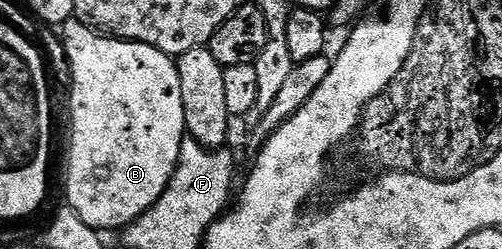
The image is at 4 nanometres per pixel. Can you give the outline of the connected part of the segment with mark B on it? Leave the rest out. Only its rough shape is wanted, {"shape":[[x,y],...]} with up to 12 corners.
{"shape":[[62,24],[66,203],[119,232],[186,132],[176,59]]}

